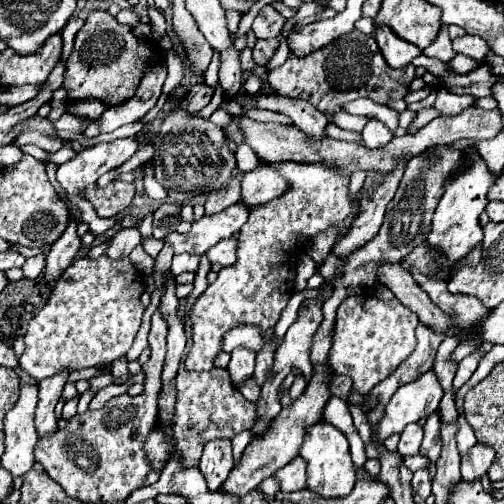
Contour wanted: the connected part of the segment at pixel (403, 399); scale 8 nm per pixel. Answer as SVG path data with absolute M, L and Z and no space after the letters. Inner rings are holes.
M433 369L419 375L413 383L401 385L387 403L385 417L379 421L379 439L383 441L391 433L401 433L405 425L415 423L421 417L429 417L433 411L437 411L441 397L443 387Z

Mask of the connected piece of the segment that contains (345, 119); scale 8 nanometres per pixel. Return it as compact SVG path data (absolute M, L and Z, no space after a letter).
M337 113L333 121L341 129L349 129L349 131L359 133L363 129L363 125L369 121L369 117L357 117L357 115L351 115L351 113Z

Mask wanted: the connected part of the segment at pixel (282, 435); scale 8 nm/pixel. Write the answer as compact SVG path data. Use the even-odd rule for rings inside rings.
M327 365L315 367L313 379L309 381L305 393L303 393L297 401L293 401L291 407L281 409L281 413L277 415L277 419L273 419L273 423L269 425L269 431L257 435L257 437L245 447L239 465L229 473L227 481L225 481L225 483L221 485L221 489L219 489L219 493L227 493L227 495L235 495L235 497L247 495L249 491L257 489L263 479L271 477L277 469L285 467L289 461L293 461L293 459L299 455L301 443L305 441L305 431L307 431L307 427L311 427L311 423L317 423L317 421L321 419L323 407L325 407L325 403L327 403L329 397L331 397L329 389L327 389L329 377L331 377L331 371L329 371Z

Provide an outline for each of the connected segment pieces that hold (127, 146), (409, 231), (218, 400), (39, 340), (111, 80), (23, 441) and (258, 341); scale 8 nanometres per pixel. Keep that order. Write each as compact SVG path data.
M135 137L117 139L117 141L113 141L113 143L99 143L99 145L95 145L95 147L87 149L87 151L83 151L83 153L77 153L73 159L69 159L67 163L63 163L63 165L57 167L57 181L59 181L59 185L61 185L63 191L65 191L65 203L77 207L81 219L89 225L89 229L91 229L95 235L101 235L101 233L105 233L107 229L111 229L111 227L115 225L115 219L101 219L101 217L97 217L97 213L93 211L93 205L85 199L83 193L85 193L87 187L93 187L93 183L97 183L97 179L99 179L103 173L107 173L107 171L111 171L111 169L123 165L135 151L137 151L137 141L135 141Z
M431 147L419 155L415 155L405 169L405 175L399 183L395 197L391 199L385 221L379 233L360 249L353 251L347 259L339 259L329 255L325 263L319 267L319 273L325 281L333 281L333 294L323 306L323 321L317 329L312 342L310 361L313 366L325 363L332 346L332 331L334 328L336 310L341 301L353 293L363 291L365 287L373 287L376 282L377 269L385 263L399 263L407 253L411 253L419 243L423 243L429 235L433 211L441 199L441 183L457 169L461 169L463 151L453 151L449 147Z
M183 359L181 369L177 375L177 411L173 417L173 445L165 443L165 431L159 425L155 431L149 433L145 451L151 459L151 467L161 471L165 465L167 453L181 451L183 463L197 465L201 447L205 441L211 439L233 439L237 433L251 429L257 423L257 407L249 403L238 390L233 387L229 372L226 368L214 368L211 371L185 371Z
M101 255L99 259L83 257L75 261L51 289L45 307L29 321L29 331L25 333L25 353L21 355L19 365L35 379L53 377L65 369L81 371L87 367L111 365L115 359L123 357L131 349L139 333L145 313L145 305L141 303L143 291L145 289L141 285L141 273L127 259L113 261L107 255Z
M91 11L75 37L73 53L67 59L63 87L69 101L99 99L103 105L121 105L131 99L147 71L161 65L161 49L149 39L137 39L129 25L117 23L107 11Z
M21 383L21 395L17 405L5 415L5 453L1 467L13 477L21 477L33 469L33 447L37 445L35 431L35 407L37 387Z
M243 325L243 327L237 327L237 329L229 331L223 339L223 351L231 353L233 351L233 341L237 341L237 345L253 347L253 349L263 347L263 335L259 333L259 327L255 327L255 325Z

